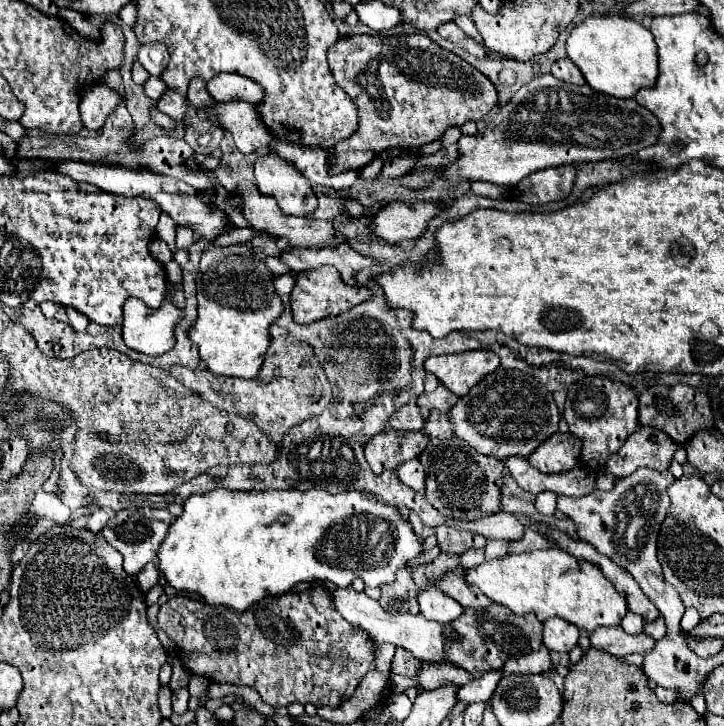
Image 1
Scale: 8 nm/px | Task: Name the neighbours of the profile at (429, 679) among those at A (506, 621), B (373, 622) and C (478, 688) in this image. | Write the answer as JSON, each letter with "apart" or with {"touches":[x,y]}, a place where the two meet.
{"A":{"touches":[459,667]},"B":{"touches":[433,661]},"C":{"touches":[468,681]}}

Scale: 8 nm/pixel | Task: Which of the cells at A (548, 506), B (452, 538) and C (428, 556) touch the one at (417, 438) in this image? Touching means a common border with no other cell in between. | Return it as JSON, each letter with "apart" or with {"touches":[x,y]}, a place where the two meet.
{"A":"apart","B":"apart","C":"apart"}

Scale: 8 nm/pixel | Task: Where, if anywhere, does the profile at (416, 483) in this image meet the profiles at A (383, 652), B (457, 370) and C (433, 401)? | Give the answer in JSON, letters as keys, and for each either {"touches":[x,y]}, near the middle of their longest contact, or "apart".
{"A":"apart","B":"apart","C":"apart"}

